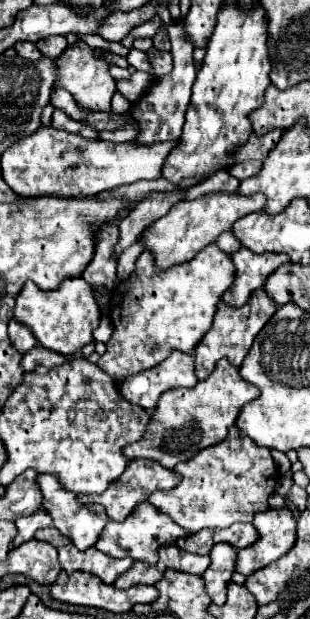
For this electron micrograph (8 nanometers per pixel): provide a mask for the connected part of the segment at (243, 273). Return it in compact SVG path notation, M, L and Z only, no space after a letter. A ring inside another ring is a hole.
M242 247L238 253L232 255L232 261L236 265L236 279L234 287L230 287L222 301L232 307L242 307L248 303L250 295L266 283L266 279L284 263L290 263L290 257L284 253L268 253L258 255L246 247Z

